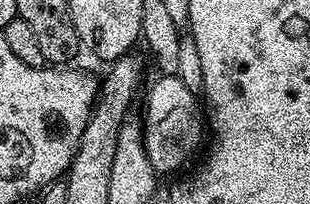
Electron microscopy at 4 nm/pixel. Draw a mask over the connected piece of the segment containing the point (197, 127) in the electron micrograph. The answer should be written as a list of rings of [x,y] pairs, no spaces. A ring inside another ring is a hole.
[[[162,75],[146,95],[144,134],[148,161],[155,172],[178,171],[198,151],[204,135],[204,111],[195,92],[184,85],[177,75]]]

